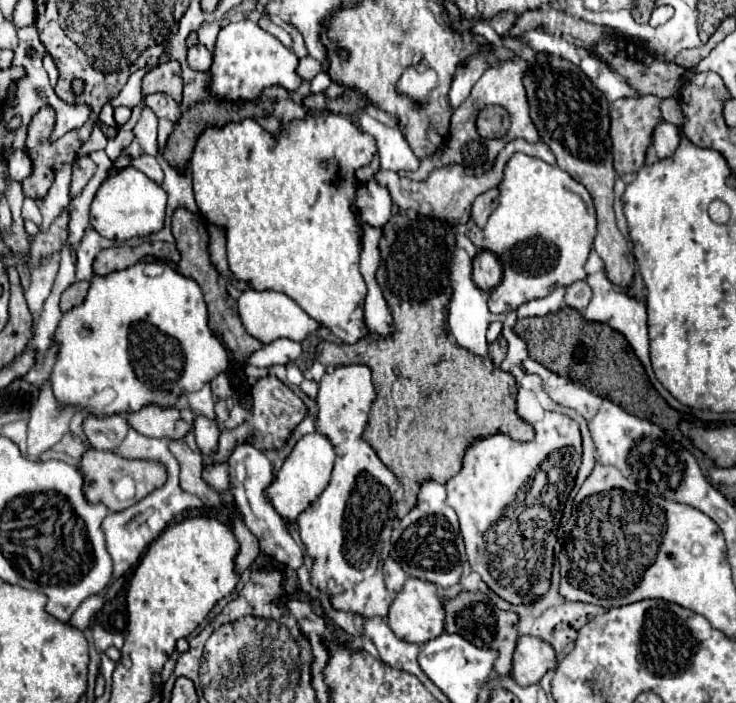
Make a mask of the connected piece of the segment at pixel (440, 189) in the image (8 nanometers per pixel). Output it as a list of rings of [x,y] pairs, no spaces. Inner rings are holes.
[[[516,138],[516,140],[510,140],[502,148],[502,152],[496,156],[494,168],[490,168],[490,172],[484,172],[482,176],[468,176],[462,166],[454,164],[454,168],[436,168],[428,176],[428,180],[424,180],[424,182],[414,182],[410,178],[398,176],[396,172],[384,172],[384,170],[380,170],[376,174],[376,180],[390,190],[394,204],[398,204],[402,210],[412,208],[412,210],[416,210],[420,214],[426,214],[426,216],[434,216],[434,218],[440,218],[440,220],[446,220],[446,222],[452,222],[452,224],[464,224],[470,218],[470,204],[472,204],[472,200],[478,194],[488,192],[488,190],[492,190],[492,188],[496,188],[500,184],[502,172],[504,172],[504,164],[508,162],[508,158],[514,152],[524,152],[524,154],[534,156],[534,158],[540,158],[540,160],[544,160],[548,164],[556,164],[554,154],[546,148],[544,142],[538,140],[538,142],[530,144],[530,142],[522,140],[522,138]]]

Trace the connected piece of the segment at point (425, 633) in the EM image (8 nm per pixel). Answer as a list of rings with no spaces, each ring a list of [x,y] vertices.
[[[408,578],[404,588],[394,596],[394,602],[388,612],[388,626],[394,630],[394,634],[402,640],[424,644],[426,640],[436,638],[444,632],[444,600],[438,594],[436,584],[430,584],[426,580],[414,580]]]

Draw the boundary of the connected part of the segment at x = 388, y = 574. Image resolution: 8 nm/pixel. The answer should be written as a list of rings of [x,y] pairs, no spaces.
[[[388,558],[384,562],[384,580],[386,580],[386,588],[390,592],[398,592],[406,580],[406,572],[402,572],[402,568],[398,568],[396,560],[394,558]]]

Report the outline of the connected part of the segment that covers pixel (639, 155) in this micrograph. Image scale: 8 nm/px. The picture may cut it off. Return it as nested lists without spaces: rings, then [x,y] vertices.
[[[640,96],[640,98],[620,98],[612,104],[612,124],[610,138],[614,148],[614,170],[618,176],[630,176],[644,166],[646,148],[652,142],[652,130],[662,120],[660,98],[658,96]]]

